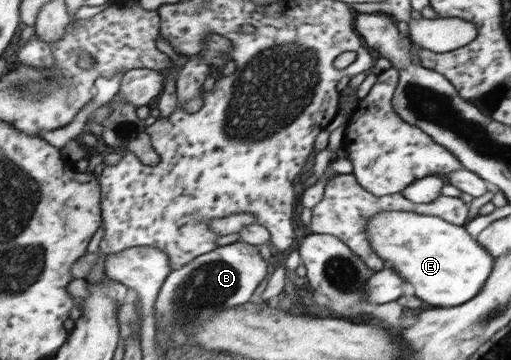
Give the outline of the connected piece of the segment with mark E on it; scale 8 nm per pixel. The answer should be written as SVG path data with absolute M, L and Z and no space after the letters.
M383 212L366 221L365 230L376 254L404 280L414 285L416 297L430 305L454 307L470 302L493 273L494 256L464 226L434 215Z

